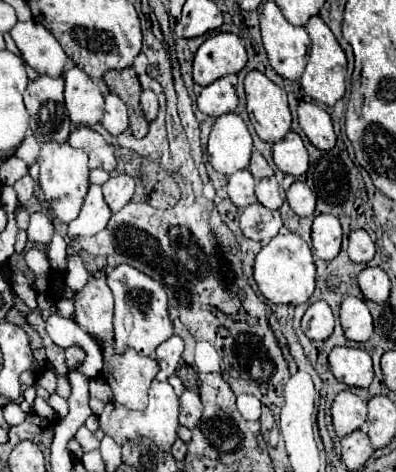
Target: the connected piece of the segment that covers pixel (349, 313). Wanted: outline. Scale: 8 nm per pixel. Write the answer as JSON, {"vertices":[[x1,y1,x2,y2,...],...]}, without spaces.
{"vertices":[[348,296,340,306,340,322,344,336,352,342,366,342,372,336,372,316,364,300]]}

